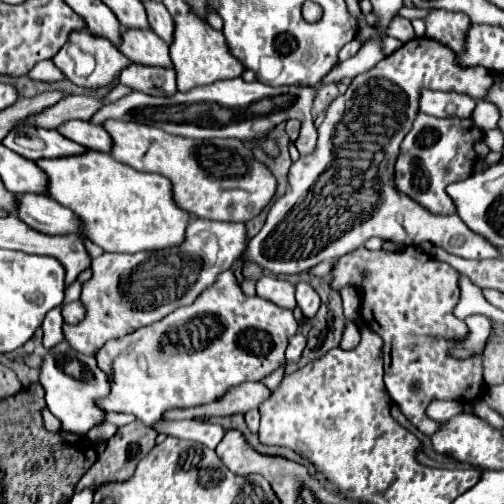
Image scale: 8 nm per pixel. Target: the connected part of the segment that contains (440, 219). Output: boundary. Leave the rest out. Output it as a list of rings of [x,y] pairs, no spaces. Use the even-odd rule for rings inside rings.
[[[425,36],[403,44],[391,56],[377,62],[375,68],[355,76],[347,92],[337,96],[329,104],[325,120],[317,128],[319,138],[315,150],[307,156],[301,156],[291,166],[289,190],[269,208],[263,228],[255,238],[251,238],[247,252],[243,254],[243,260],[251,260],[273,274],[299,274],[311,270],[323,260],[341,258],[357,250],[373,236],[407,246],[409,244],[419,246],[421,242],[431,242],[459,258],[471,258],[471,260],[501,258],[499,248],[495,248],[483,236],[471,232],[463,224],[463,220],[459,220],[459,216],[431,214],[427,208],[411,200],[407,194],[399,192],[393,182],[393,170],[391,170],[391,160],[395,158],[395,152],[399,152],[401,140],[411,130],[411,124],[419,112],[417,110],[419,88],[431,88],[431,90],[467,88],[467,96],[479,100],[485,96],[491,84],[493,78],[491,74],[485,72],[485,68],[457,68],[455,54],[449,48],[443,48],[443,44],[427,40]]]

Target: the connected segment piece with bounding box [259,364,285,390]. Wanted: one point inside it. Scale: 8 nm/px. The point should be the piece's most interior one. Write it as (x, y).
(271, 380)

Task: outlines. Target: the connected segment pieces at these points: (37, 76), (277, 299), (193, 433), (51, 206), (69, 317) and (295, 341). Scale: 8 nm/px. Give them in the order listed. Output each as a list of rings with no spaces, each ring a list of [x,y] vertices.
[[[53,60],[39,62],[27,76],[33,78],[33,80],[41,80],[41,82],[55,82],[55,80],[63,80],[65,78],[61,74],[61,70],[53,64]]]
[[[263,276],[257,282],[257,294],[265,300],[271,300],[273,304],[281,308],[295,308],[295,286],[287,280],[279,280],[275,276]]]
[[[159,420],[153,428],[159,434],[199,442],[207,448],[217,448],[221,438],[225,436],[225,430],[221,424],[203,422],[203,420]]]
[[[25,192],[25,194],[17,194],[15,200],[17,200],[15,214],[29,228],[45,234],[83,236],[83,232],[79,232],[79,220],[75,220],[73,212],[69,208],[63,208],[49,196]]]
[[[71,302],[71,304],[65,304],[63,310],[61,310],[61,316],[63,316],[63,322],[69,324],[69,326],[75,326],[79,322],[83,322],[85,318],[85,306],[83,302]]]
[[[297,332],[295,336],[291,336],[291,338],[289,338],[287,352],[285,352],[287,362],[297,362],[297,360],[299,360],[299,356],[301,356],[301,352],[303,352],[303,348],[305,348],[305,336]]]

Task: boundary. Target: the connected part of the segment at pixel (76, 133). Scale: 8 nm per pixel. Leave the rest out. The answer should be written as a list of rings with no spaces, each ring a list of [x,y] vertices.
[[[69,120],[69,122],[61,124],[57,128],[57,132],[89,150],[111,152],[111,138],[107,136],[105,128],[101,128],[97,124],[87,124],[83,120]]]

